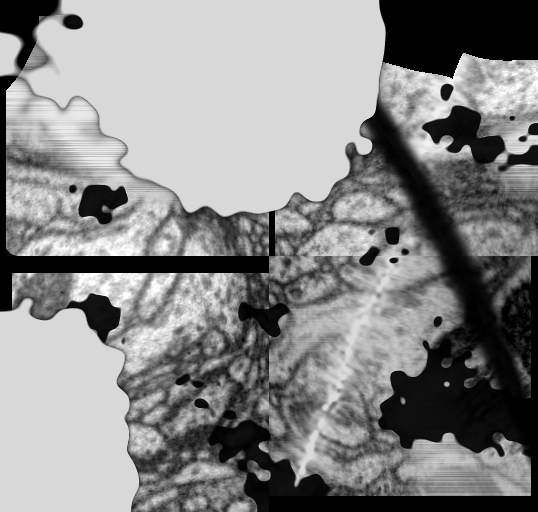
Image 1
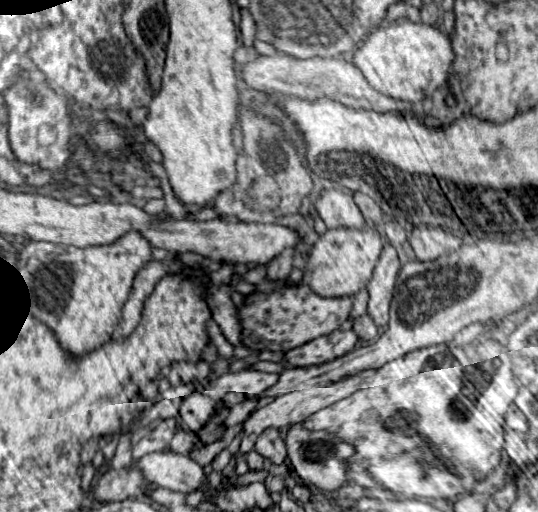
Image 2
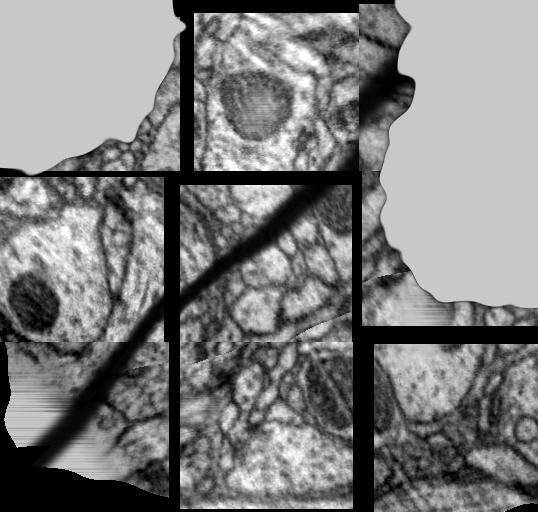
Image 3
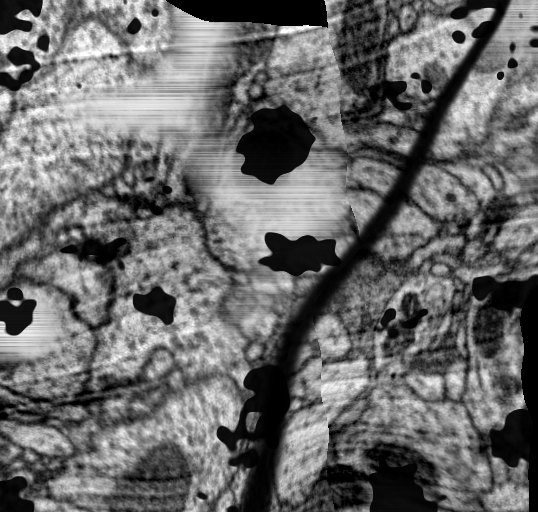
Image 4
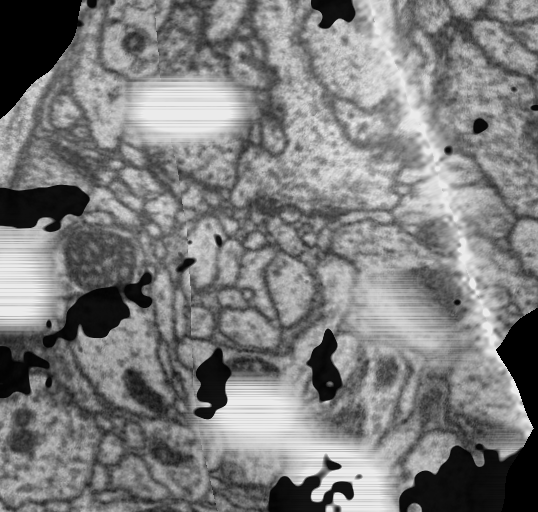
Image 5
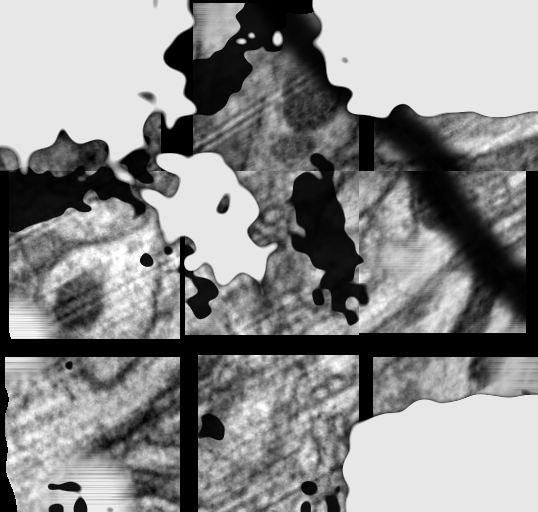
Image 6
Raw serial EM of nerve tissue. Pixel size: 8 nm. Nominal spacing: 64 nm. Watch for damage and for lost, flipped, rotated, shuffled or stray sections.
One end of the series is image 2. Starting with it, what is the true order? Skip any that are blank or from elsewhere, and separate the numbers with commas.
2, 1, 6, 3, 5, 4

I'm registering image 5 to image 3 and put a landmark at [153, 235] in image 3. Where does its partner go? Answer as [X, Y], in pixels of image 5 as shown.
[331, 164]

